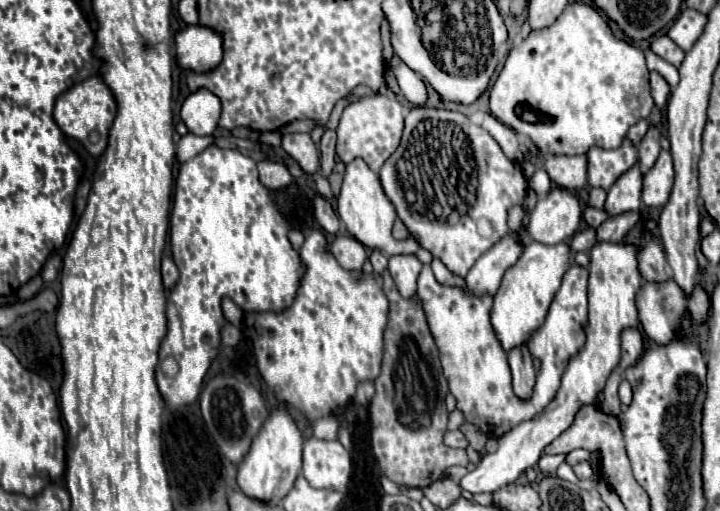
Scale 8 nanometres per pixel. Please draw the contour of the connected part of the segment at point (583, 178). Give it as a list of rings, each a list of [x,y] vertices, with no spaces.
[[[551,155],[545,159],[545,171],[549,173],[551,181],[555,181],[559,187],[577,191],[587,185],[587,157],[575,155]]]

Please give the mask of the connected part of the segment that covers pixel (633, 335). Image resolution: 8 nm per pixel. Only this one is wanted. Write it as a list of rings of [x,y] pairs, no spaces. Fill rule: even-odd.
[[[627,329],[623,331],[623,337],[621,337],[621,347],[623,347],[623,355],[621,355],[621,367],[629,367],[633,365],[639,357],[641,357],[641,351],[643,351],[643,341],[641,341],[641,335],[637,329]]]

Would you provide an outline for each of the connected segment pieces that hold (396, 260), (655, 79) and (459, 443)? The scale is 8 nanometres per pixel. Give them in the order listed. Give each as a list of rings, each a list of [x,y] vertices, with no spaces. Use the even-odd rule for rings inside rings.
[[[395,255],[389,257],[389,273],[403,297],[413,297],[417,291],[417,277],[421,271],[421,263],[415,255]]]
[[[653,73],[653,75],[651,75],[651,93],[653,93],[653,101],[655,101],[655,105],[657,105],[659,109],[663,109],[663,107],[667,105],[669,91],[671,91],[669,83],[667,83],[663,77],[659,77],[659,75]]]
[[[447,429],[443,441],[445,441],[447,447],[461,447],[461,449],[465,449],[465,447],[469,445],[467,439],[465,439],[465,435],[461,435],[459,429],[457,429],[457,431],[449,431],[449,429]]]

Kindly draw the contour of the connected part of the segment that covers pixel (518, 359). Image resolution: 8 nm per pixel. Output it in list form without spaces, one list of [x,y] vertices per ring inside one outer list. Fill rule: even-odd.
[[[521,345],[521,349],[509,351],[509,365],[513,373],[515,395],[521,399],[527,399],[535,385],[535,369],[533,369],[533,361],[527,345]]]

